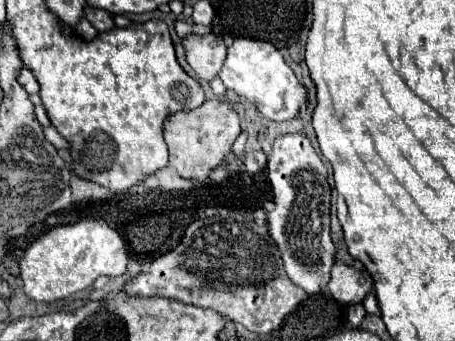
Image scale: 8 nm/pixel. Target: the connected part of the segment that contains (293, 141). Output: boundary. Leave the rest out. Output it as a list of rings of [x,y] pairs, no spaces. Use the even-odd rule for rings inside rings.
[[[286,134],[274,142],[272,152],[268,154],[268,178],[272,184],[274,210],[268,212],[266,224],[274,244],[280,248],[288,278],[308,294],[318,294],[326,290],[330,270],[334,266],[334,244],[330,240],[330,186],[326,182],[326,176],[328,174],[324,162],[304,134]]]

